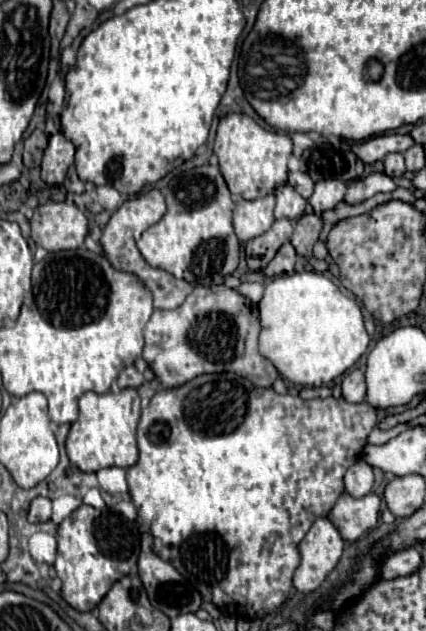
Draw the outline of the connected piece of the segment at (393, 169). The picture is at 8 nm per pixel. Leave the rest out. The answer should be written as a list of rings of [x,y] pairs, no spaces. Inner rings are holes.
[[[389,153],[383,159],[383,165],[385,165],[385,173],[389,177],[401,177],[405,173],[405,159],[401,153]]]

